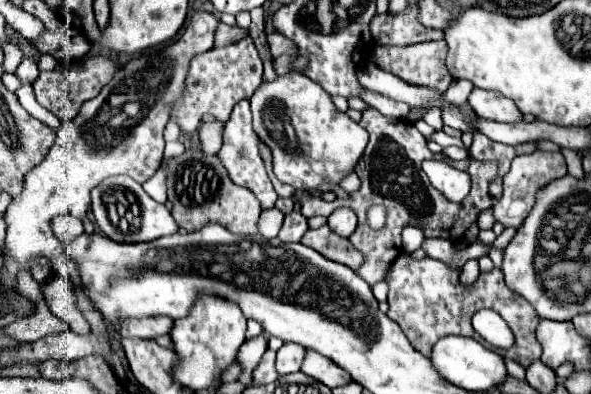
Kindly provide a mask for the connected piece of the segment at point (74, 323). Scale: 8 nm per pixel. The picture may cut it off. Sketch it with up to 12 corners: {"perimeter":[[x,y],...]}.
{"perimeter":[[51,276],[43,288],[49,310],[77,334],[89,334],[75,306],[69,276]]}

